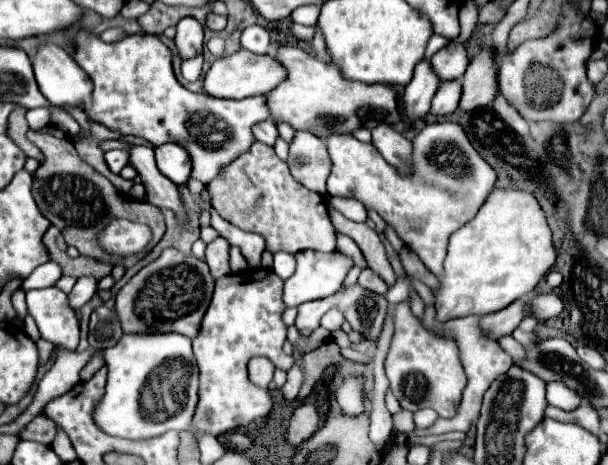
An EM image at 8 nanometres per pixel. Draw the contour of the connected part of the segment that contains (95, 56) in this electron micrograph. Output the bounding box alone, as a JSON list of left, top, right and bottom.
[74,32,268,184]

